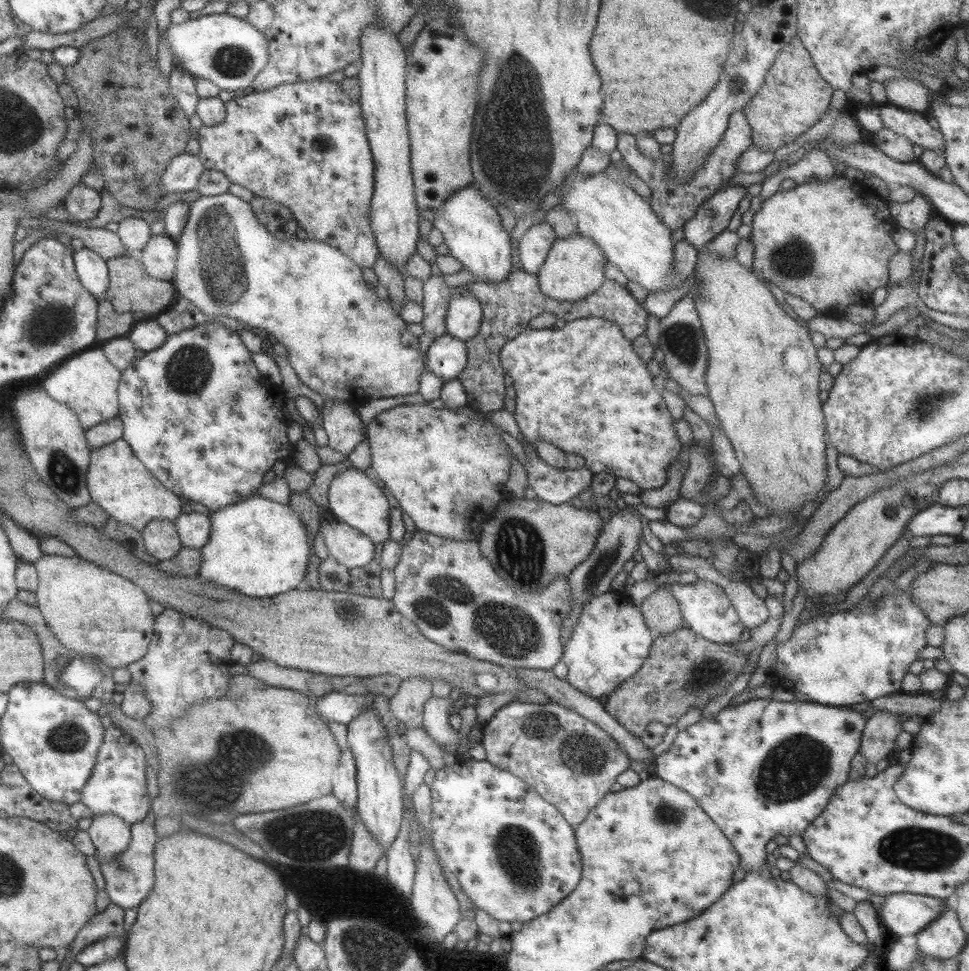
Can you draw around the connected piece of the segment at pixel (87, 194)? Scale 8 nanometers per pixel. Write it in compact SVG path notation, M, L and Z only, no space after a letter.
M83 183L76 184L70 188L64 198L64 208L79 222L93 218L100 209L99 192L85 186Z

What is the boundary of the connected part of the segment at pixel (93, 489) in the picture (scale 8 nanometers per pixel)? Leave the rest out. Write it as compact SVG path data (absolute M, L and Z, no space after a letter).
M122 438L99 448L90 448L89 466L85 476L91 501L99 505L109 517L132 526L139 533L151 520L174 522L181 514L179 495L167 490L146 469L143 463L135 458L128 442Z

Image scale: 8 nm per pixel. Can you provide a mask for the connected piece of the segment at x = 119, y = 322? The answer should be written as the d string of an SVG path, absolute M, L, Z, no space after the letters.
M107 300L98 302L96 314L97 340L107 340L126 336L131 331L134 315L132 313L117 313Z

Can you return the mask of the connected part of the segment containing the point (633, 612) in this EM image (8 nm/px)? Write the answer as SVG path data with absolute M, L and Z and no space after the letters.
M609 590L599 596L593 596L589 601L583 603L575 628L571 631L569 639L565 641L561 658L567 666L567 674L564 679L569 682L569 686L573 686L579 692L594 699L604 694L608 695L619 683L639 670L649 654L653 639L650 630L643 621L641 609L633 603L629 603L625 594Z

